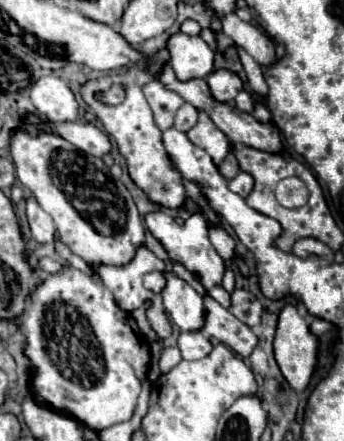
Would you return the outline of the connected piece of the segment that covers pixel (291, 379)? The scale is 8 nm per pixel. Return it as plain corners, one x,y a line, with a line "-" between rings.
285,305
279,313
279,325
273,341
273,351
275,351
275,361
287,379
287,383
295,391
305,391
307,385
311,383
311,377
317,367
317,353
319,353
319,339
309,331
305,319
297,313
293,305

